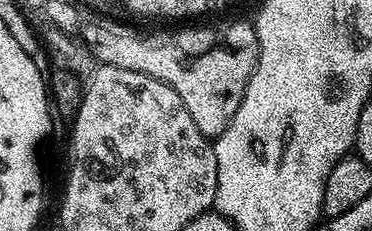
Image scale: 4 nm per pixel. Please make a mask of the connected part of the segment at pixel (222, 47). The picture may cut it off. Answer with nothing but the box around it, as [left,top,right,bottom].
[78,16,258,138]

